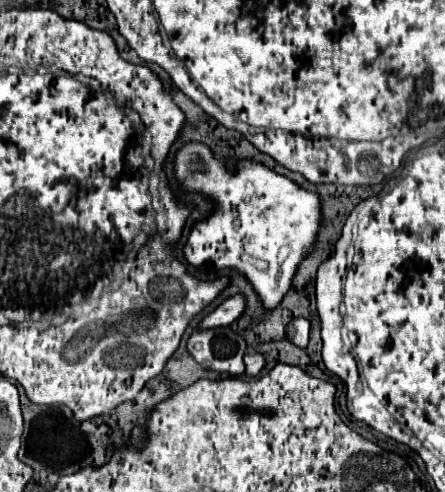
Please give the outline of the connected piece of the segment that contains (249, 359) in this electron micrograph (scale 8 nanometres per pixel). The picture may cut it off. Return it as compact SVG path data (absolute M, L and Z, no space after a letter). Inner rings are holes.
M256 352L246 354L244 364L246 364L246 376L256 376L264 366L264 358L262 358L262 354L256 354Z

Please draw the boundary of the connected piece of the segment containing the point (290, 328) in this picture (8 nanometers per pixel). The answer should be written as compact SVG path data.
M296 318L286 326L286 338L294 342L298 348L308 346L308 334L310 334L310 322L306 318Z

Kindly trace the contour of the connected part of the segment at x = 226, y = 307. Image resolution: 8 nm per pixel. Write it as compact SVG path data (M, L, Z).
M232 296L232 298L224 300L220 306L216 306L216 310L206 314L198 324L198 330L228 326L242 314L242 310L244 310L244 298L242 296Z

